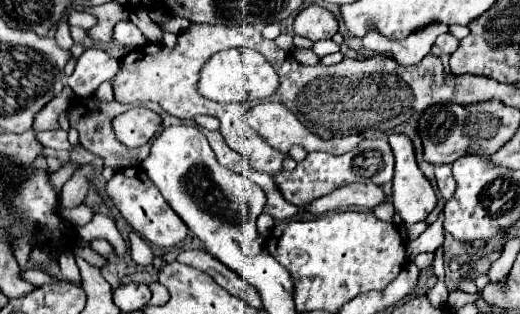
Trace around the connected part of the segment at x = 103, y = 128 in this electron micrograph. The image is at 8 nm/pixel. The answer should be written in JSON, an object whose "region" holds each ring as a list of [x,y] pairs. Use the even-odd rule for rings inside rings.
{"region":[[[87,97],[87,99],[81,99],[79,101],[79,107],[73,111],[73,103],[71,103],[71,127],[75,127],[79,131],[79,141],[83,147],[87,147],[89,151],[93,151],[95,155],[103,157],[105,161],[105,167],[113,167],[113,169],[121,169],[121,167],[129,167],[133,165],[133,159],[139,159],[143,161],[147,155],[149,155],[149,147],[151,147],[153,139],[148,143],[145,143],[143,147],[137,147],[137,149],[129,149],[127,145],[123,145],[117,137],[115,137],[115,131],[113,131],[113,125],[111,121],[121,115],[123,111],[129,111],[132,105],[123,105],[123,103],[101,103],[97,101],[95,97]],[[79,111],[87,111],[81,119],[79,119]]]}

